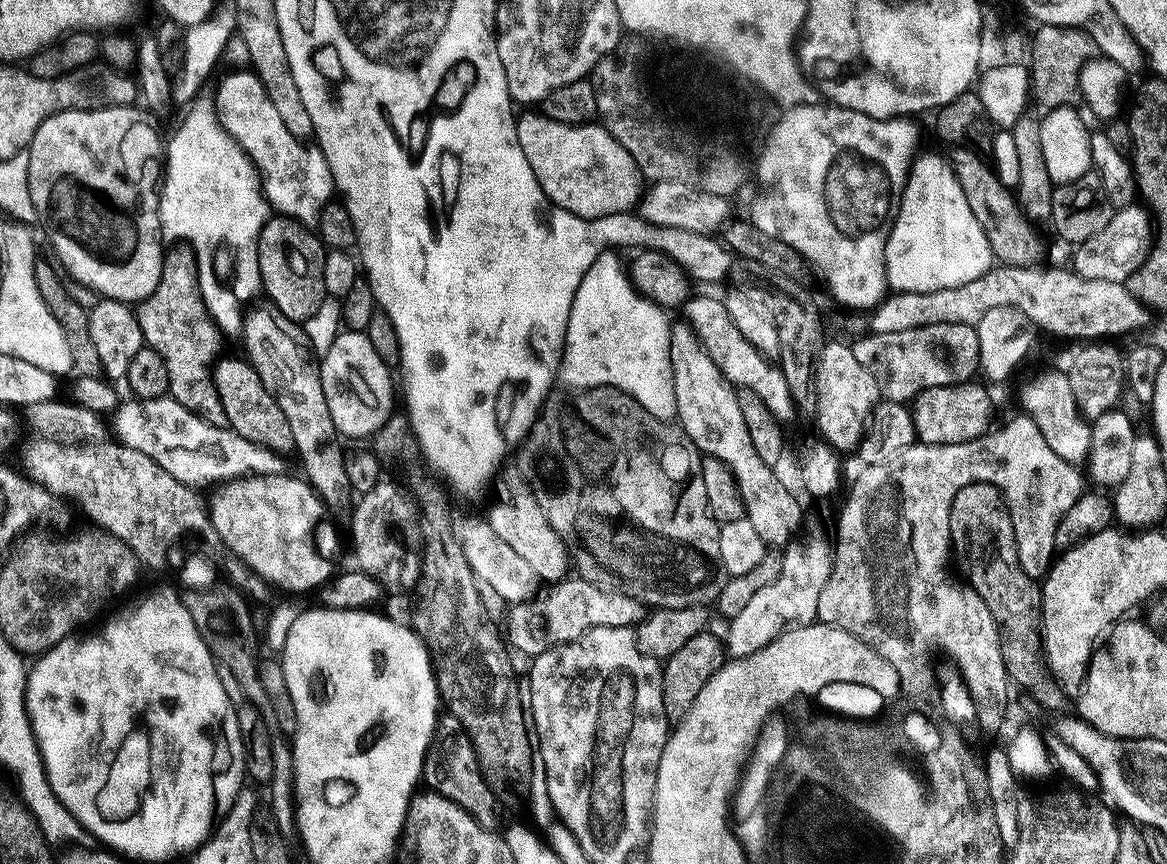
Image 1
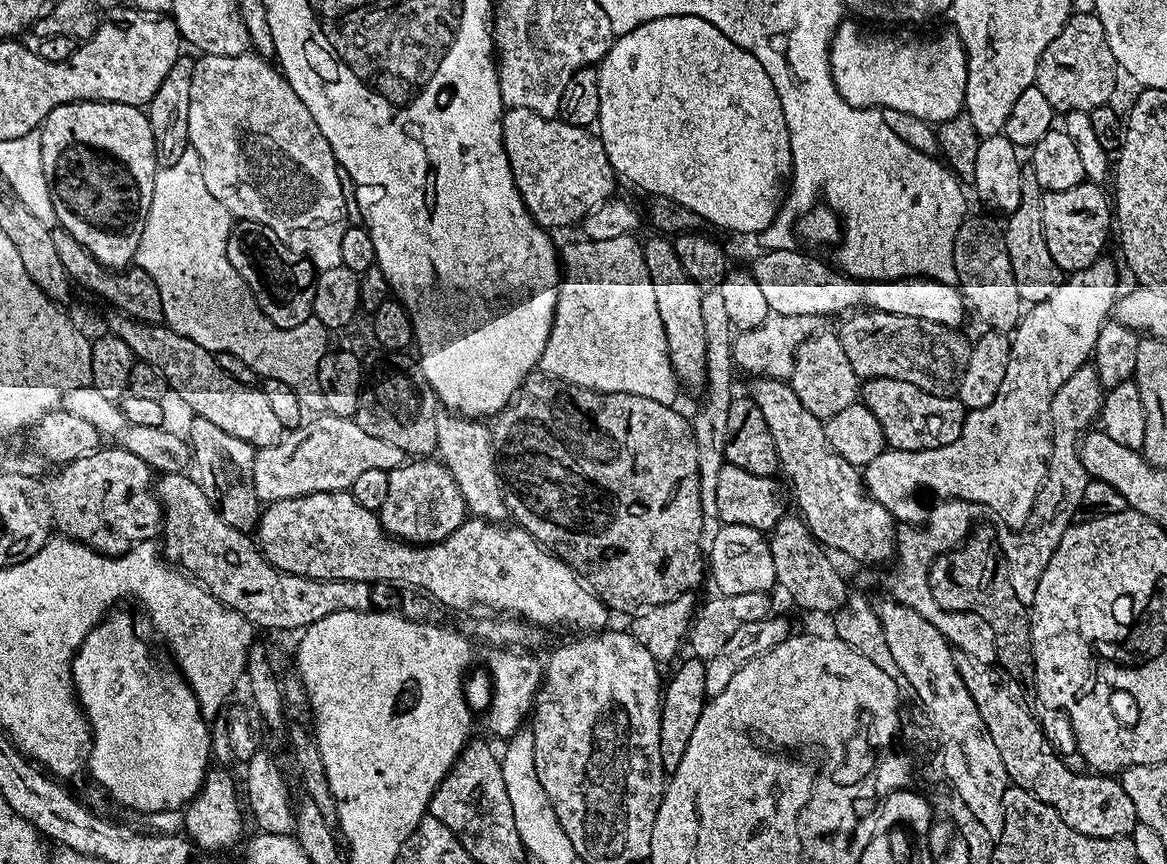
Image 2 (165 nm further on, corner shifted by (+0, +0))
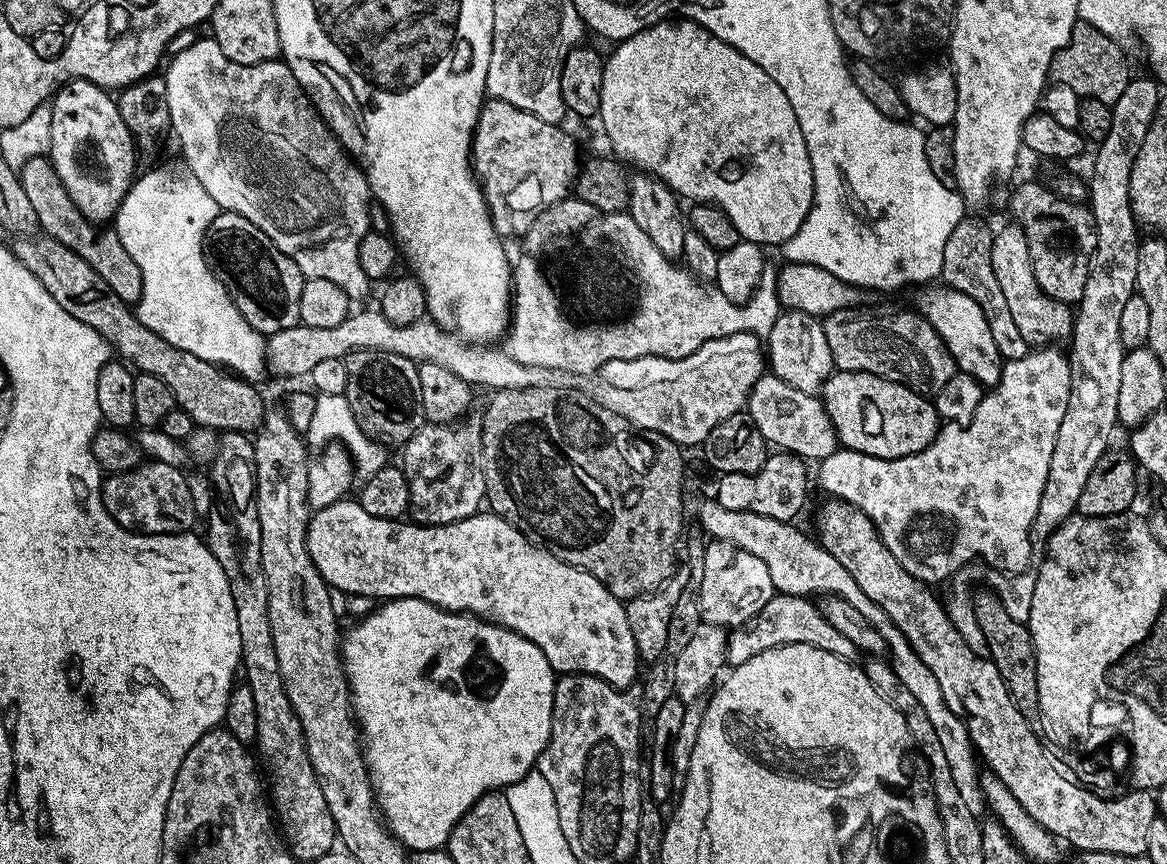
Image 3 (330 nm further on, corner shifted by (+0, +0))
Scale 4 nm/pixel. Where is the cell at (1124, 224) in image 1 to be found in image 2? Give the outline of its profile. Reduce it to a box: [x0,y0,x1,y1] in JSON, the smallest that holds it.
[862,258,1118,529]

